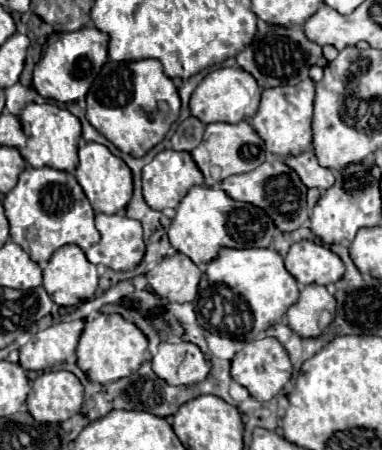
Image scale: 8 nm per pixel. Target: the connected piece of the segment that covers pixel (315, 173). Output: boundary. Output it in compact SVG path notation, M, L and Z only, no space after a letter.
M312 149L304 151L296 157L286 157L284 163L298 173L298 177L302 179L302 183L306 187L318 187L320 191L326 191L326 189L330 189L330 185L334 185L332 171L318 165Z

